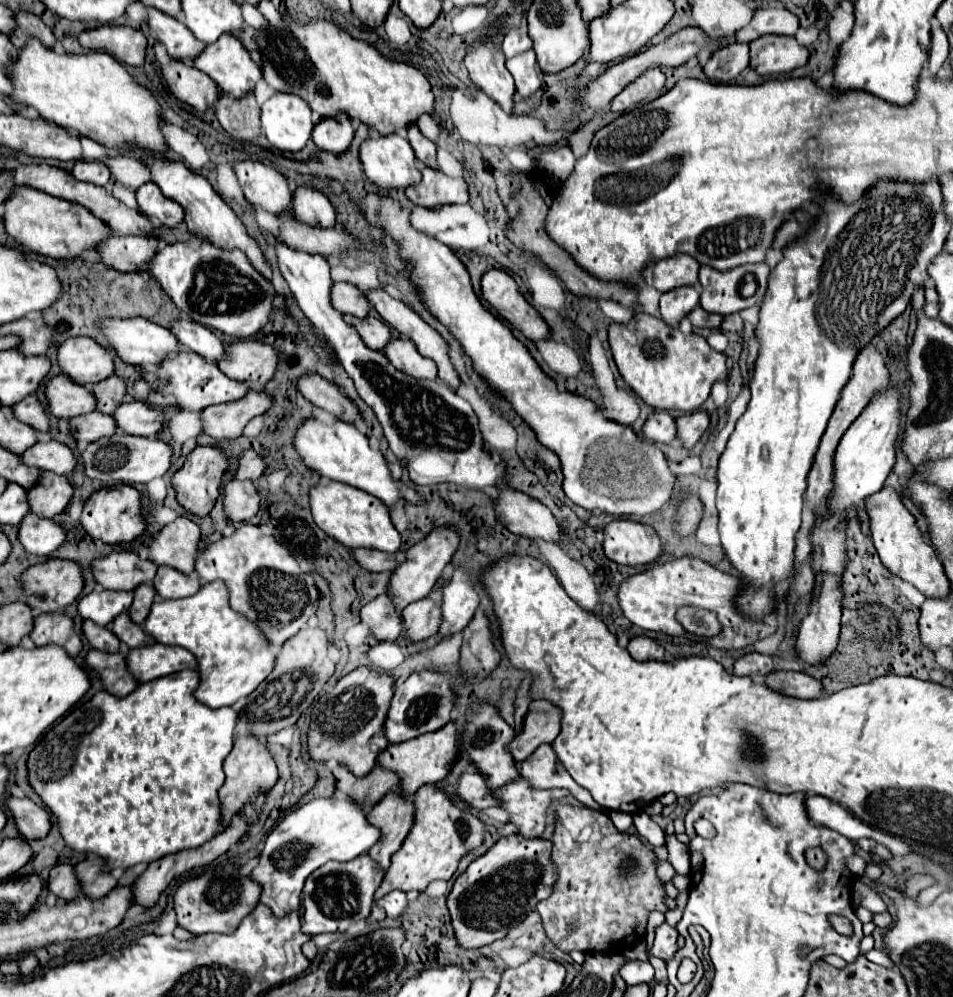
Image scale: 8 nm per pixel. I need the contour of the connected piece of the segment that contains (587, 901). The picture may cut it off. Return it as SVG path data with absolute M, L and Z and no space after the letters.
M560 805L552 843L552 859L560 867L558 881L554 893L540 901L536 909L546 935L564 953L574 949L604 953L604 947L612 943L626 945L626 941L642 939L648 915L652 911L668 911L664 903L666 889L656 875L654 851L638 837L620 833L606 813Z

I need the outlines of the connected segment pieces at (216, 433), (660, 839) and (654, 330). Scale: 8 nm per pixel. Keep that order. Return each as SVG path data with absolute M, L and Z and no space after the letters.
M248 391L246 397L226 403L212 405L202 411L204 417L204 433L214 439L234 439L240 437L246 423L270 409L274 405L274 397L262 391Z
M636 813L636 815L634 815L634 825L636 825L636 829L638 829L638 835L644 837L650 845L664 845L664 843L666 843L664 831L650 819L650 815L646 815L646 813Z
M646 313L634 315L628 323L610 323L608 341L624 381L654 409L696 411L708 399L712 383L728 375L726 355L710 349L704 337L696 333L684 335L680 329Z

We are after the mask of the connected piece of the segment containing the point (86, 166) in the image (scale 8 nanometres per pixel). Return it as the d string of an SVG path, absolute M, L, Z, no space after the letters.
M76 161L72 175L78 181L88 181L94 185L106 185L110 181L110 171L102 161Z

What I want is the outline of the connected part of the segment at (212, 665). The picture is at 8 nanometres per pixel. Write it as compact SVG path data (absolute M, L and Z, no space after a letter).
M224 581L206 583L196 595L184 599L158 599L144 621L144 629L158 643L178 645L194 653L200 665L200 687L194 697L210 709L234 705L248 697L274 669L276 651L256 621L234 611Z

